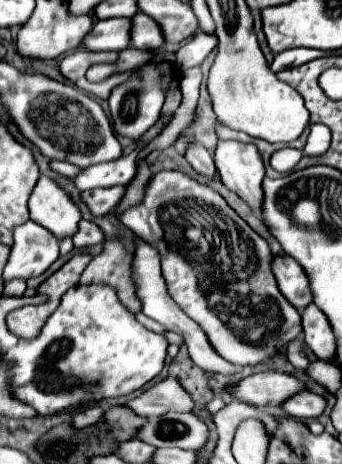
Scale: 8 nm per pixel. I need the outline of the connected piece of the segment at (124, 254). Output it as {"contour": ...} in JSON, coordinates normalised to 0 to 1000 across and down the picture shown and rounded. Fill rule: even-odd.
{"contour":[[[307,519],[301,545],[278,554],[237,593],[237,614],[307,610],[342,627],[348,649],[383,670],[401,675],[406,649],[395,644],[395,614],[377,593],[383,575],[383,541],[360,532],[348,519]]]}

